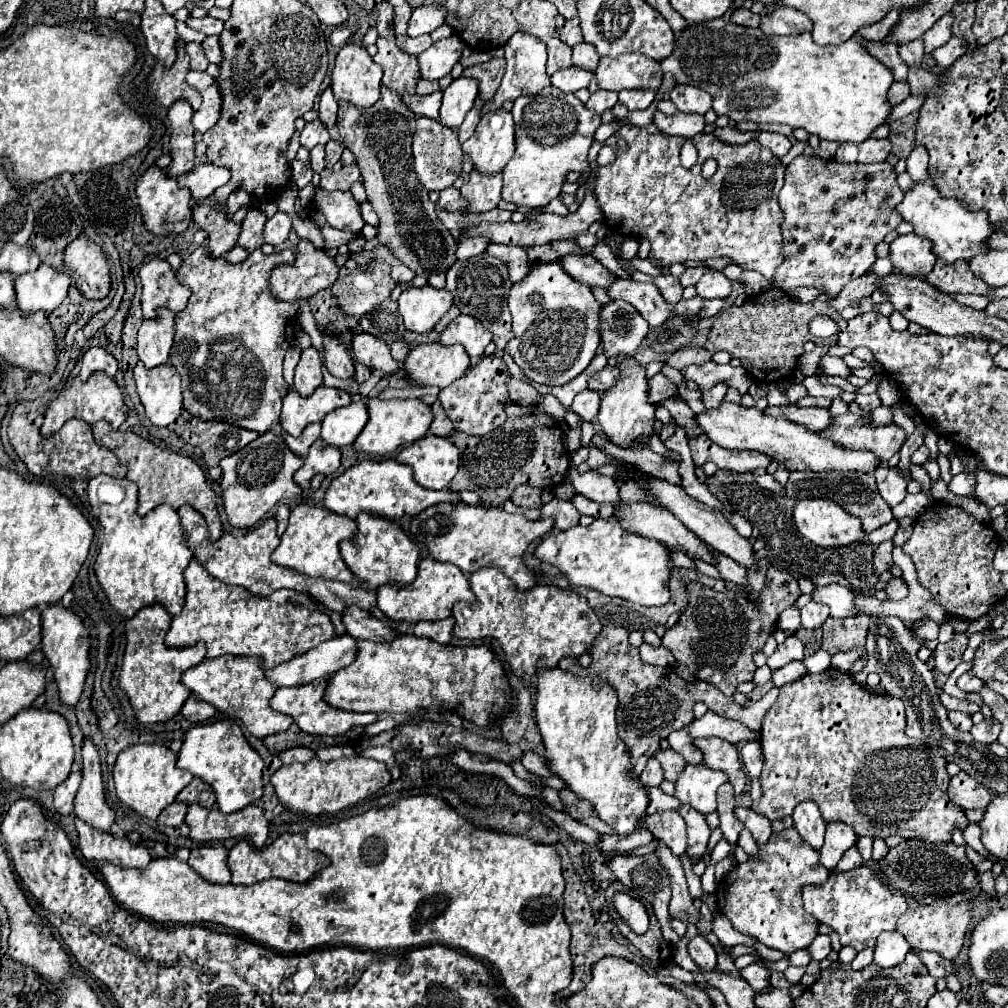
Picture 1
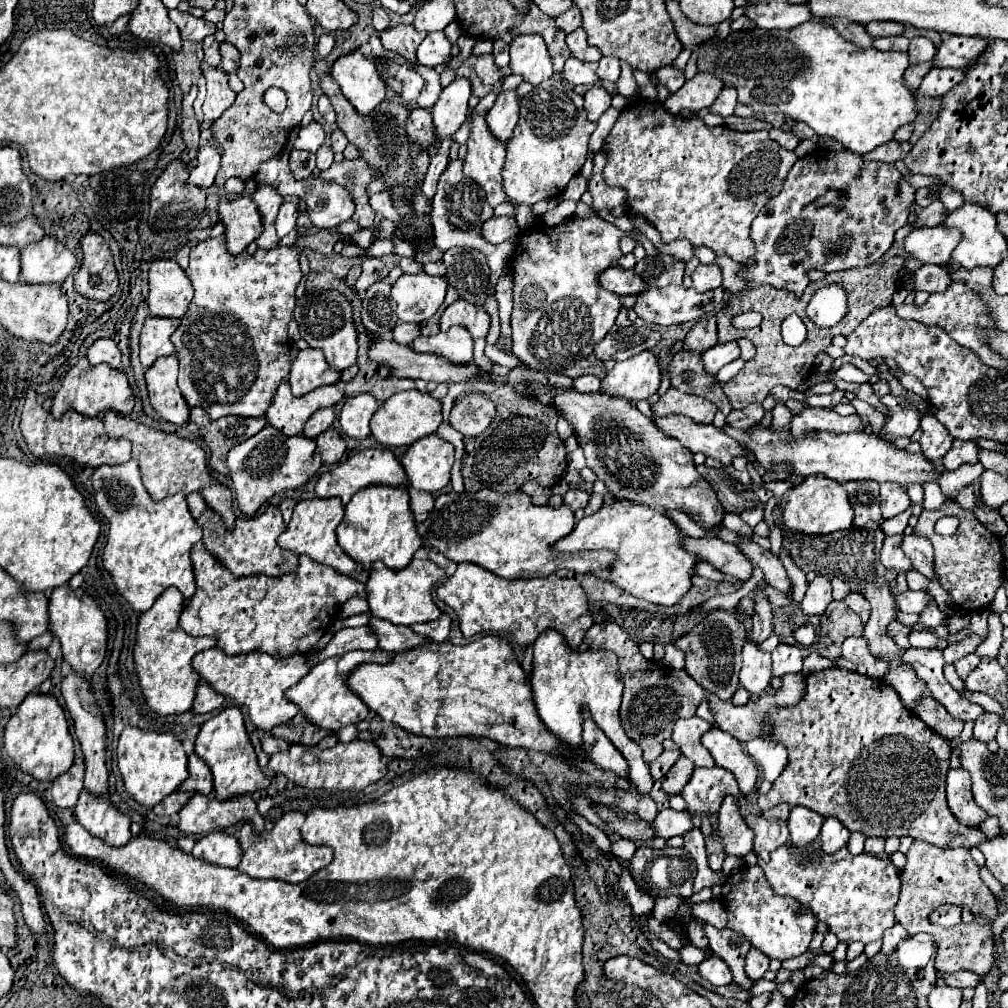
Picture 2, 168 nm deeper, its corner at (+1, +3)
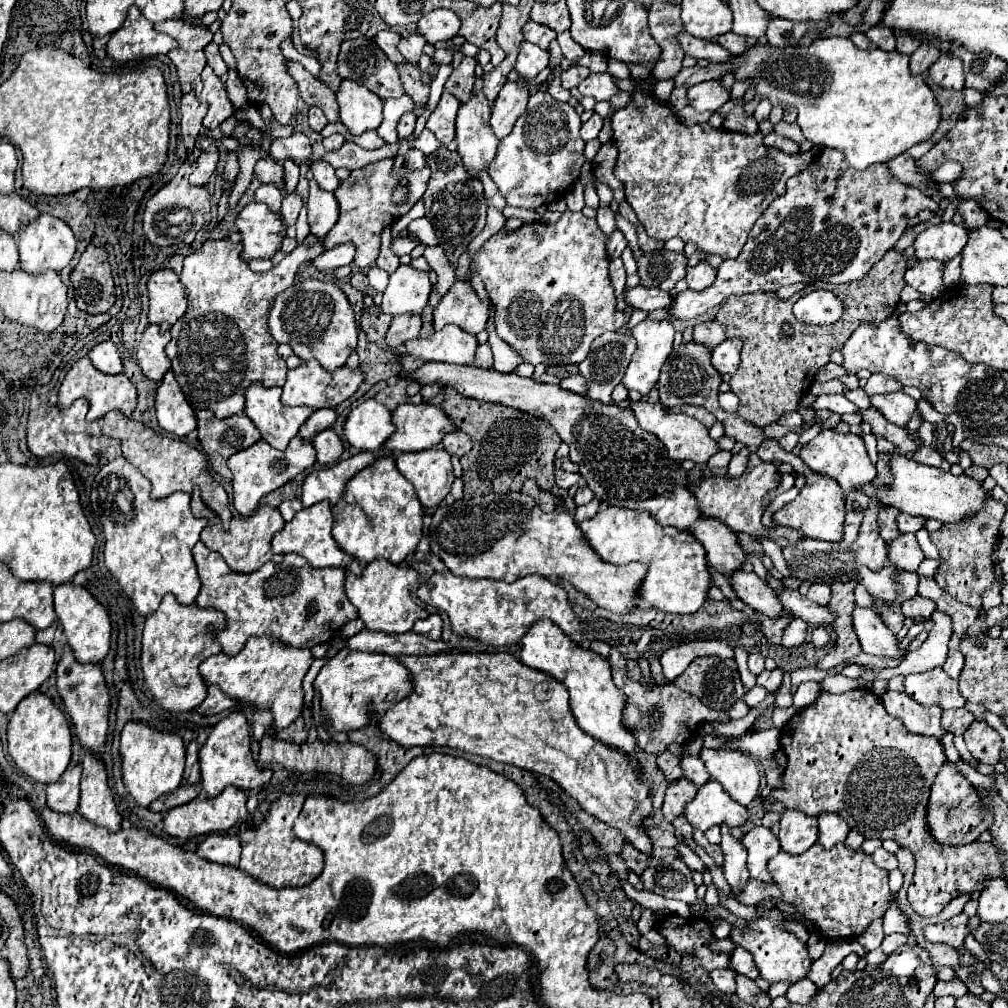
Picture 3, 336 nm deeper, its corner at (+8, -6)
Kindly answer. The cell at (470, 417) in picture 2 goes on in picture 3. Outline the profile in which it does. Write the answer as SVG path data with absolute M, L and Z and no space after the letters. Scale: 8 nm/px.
M459 428L445 434L443 438L443 446L449 454L457 454L457 456L463 456L471 450L471 442L469 442L469 436L465 432L461 432Z

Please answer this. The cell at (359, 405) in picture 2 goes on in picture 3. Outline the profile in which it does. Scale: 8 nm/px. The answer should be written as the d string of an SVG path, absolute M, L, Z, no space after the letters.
M367 400L353 408L343 426L343 436L353 448L371 452L381 448L393 432L395 426L391 422L391 412L375 400Z

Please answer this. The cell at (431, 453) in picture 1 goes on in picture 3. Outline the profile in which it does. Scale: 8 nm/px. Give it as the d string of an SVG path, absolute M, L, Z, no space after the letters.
M439 448L423 452L401 452L397 470L413 484L421 506L435 508L449 494L453 484L453 468L449 454Z

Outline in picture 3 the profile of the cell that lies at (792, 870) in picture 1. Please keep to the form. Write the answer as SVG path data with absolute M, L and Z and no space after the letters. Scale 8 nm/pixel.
M755 906L755 908L757 908L757 918L747 920L743 926L733 926L729 940L735 946L741 946L753 954L755 964L761 972L761 978L765 978L767 982L787 980L793 984L793 982L805 978L805 974L811 966L807 946L793 932L785 930L785 922L793 922L797 918L783 914L779 908L765 908L765 906Z

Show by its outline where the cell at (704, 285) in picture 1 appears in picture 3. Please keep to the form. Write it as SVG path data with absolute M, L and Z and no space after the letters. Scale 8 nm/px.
M699 262L695 268L691 268L691 270L687 272L685 280L687 280L687 284L689 284L691 290L701 292L701 290L705 290L705 288L709 288L709 286L713 284L715 274L717 274L717 272L715 272L711 266L707 266L705 262Z

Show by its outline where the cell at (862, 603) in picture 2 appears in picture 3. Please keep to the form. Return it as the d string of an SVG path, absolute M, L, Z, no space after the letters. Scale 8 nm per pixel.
M857 606L853 610L853 628L855 634L859 636L863 652L887 658L901 656L895 634L883 624L883 620L871 608Z

